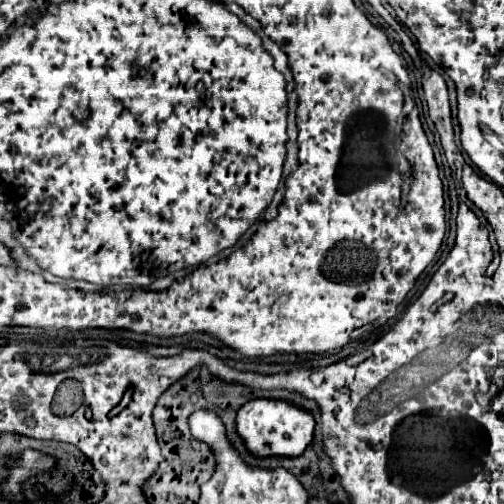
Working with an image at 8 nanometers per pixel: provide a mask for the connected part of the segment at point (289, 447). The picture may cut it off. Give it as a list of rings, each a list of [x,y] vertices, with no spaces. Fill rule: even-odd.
[[[251,400],[237,412],[237,434],[245,442],[245,448],[257,458],[301,456],[305,448],[311,444],[313,428],[315,420],[307,410],[295,408],[283,400]]]

